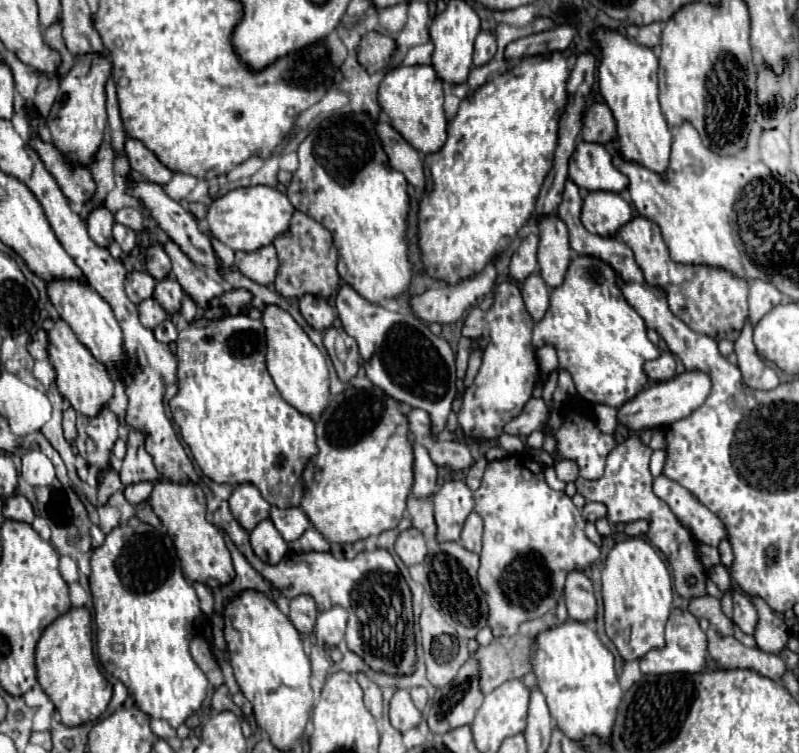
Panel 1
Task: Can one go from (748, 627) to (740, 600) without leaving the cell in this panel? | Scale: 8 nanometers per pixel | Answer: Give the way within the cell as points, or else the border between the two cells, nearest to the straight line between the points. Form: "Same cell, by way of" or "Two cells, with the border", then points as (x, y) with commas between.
Same cell, by way of (748, 617)

